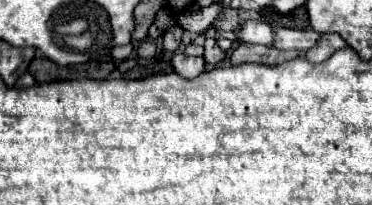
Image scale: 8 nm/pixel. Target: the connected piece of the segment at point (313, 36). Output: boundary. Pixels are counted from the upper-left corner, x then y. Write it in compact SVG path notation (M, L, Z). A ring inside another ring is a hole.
M274 27L274 47L278 49L296 49L296 51L308 51L316 47L320 35L312 29L298 31L298 29L286 29L286 27Z

